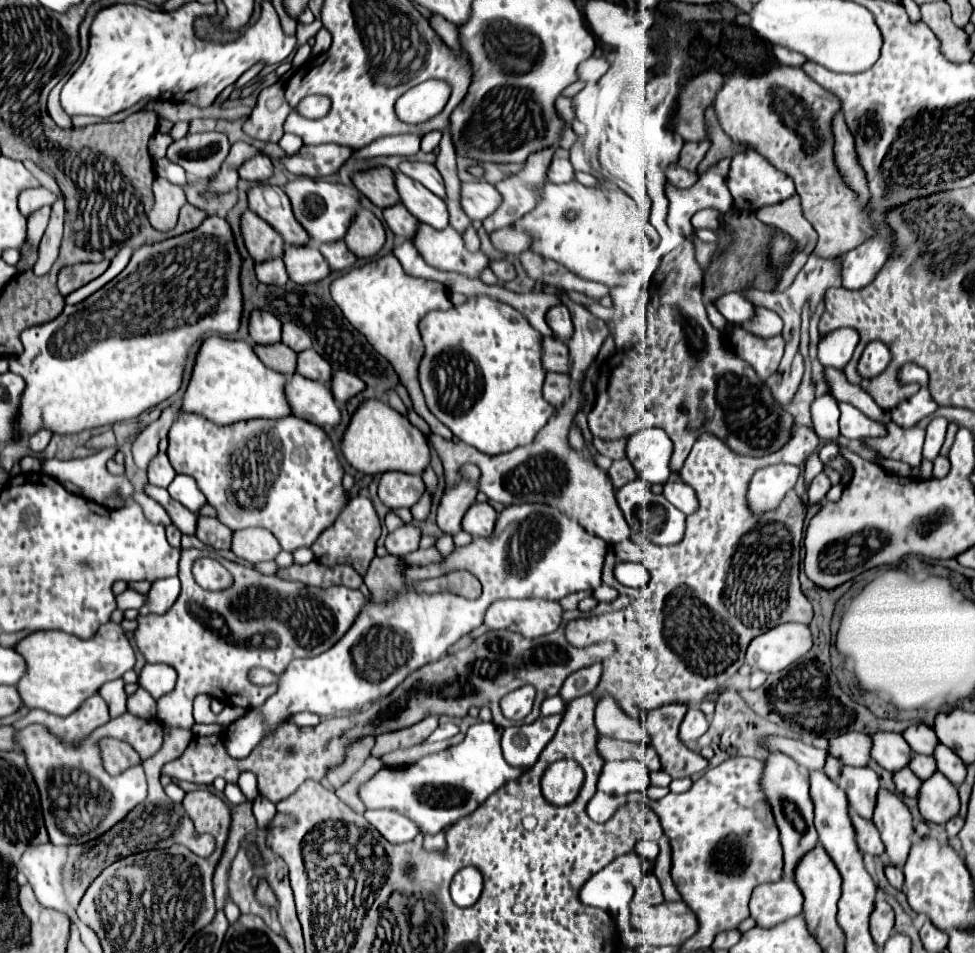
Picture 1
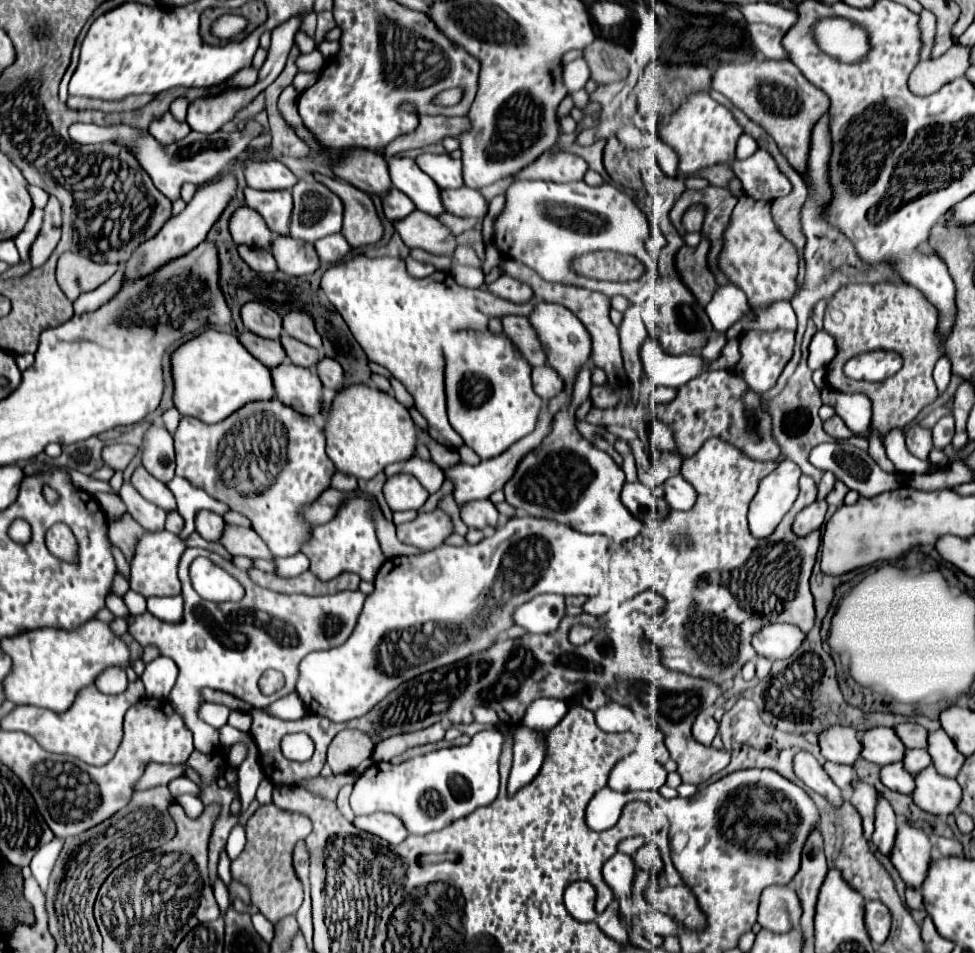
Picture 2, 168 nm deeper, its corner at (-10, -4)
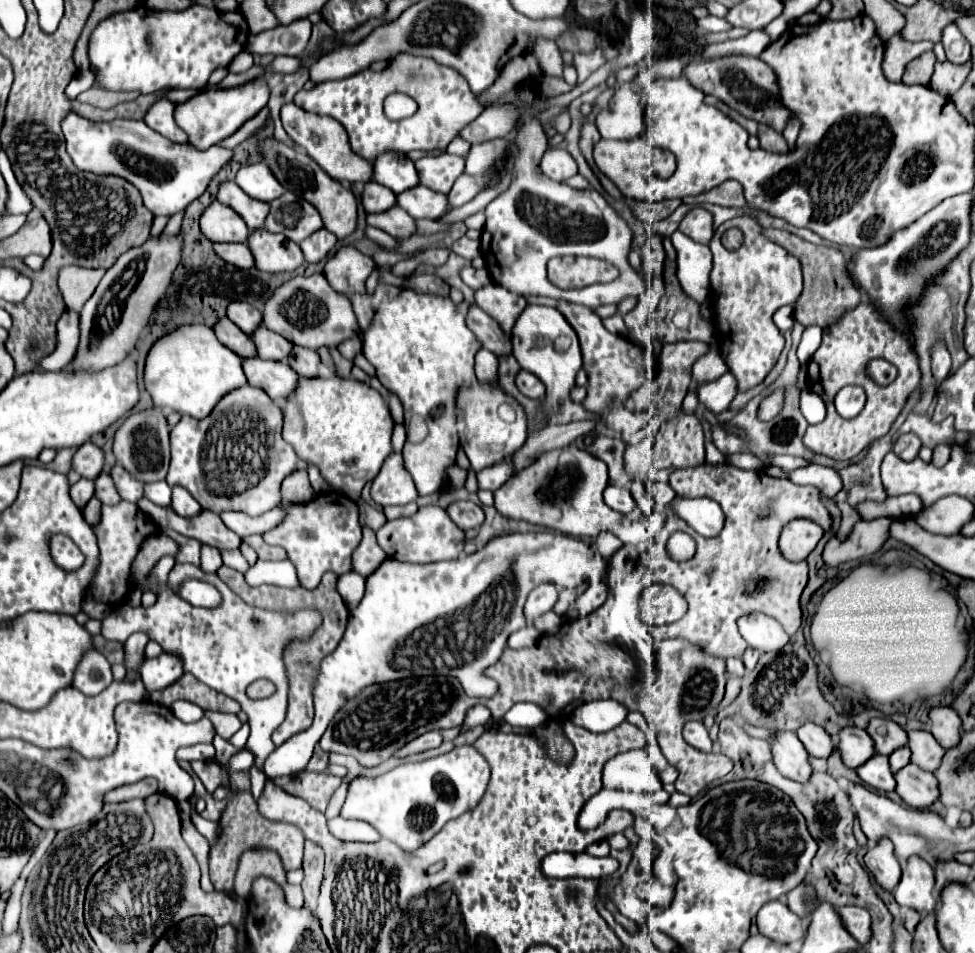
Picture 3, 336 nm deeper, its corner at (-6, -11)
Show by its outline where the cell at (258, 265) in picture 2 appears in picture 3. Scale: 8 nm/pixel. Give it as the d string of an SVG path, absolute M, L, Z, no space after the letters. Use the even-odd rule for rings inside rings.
M222 242L222 244L212 244L214 252L228 264L236 268L252 268L254 258L250 256L250 250L246 244L236 244L236 242Z

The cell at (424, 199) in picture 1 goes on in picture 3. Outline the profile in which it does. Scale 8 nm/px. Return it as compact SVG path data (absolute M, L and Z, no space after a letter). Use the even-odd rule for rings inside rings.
M384 152L382 156L374 158L372 170L374 170L374 180L390 188L394 194L418 186L418 174L414 162L406 154Z

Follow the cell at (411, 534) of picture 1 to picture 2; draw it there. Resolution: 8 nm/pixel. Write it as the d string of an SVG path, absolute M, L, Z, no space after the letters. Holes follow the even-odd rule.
M436 509L432 513L418 515L410 523L402 523L396 527L396 535L402 543L414 545L422 551L432 551L438 545L444 543L444 539L452 533L452 523L450 517Z

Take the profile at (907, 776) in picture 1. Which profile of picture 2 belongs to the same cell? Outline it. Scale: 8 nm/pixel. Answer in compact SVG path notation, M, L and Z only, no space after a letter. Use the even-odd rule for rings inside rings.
M898 763L886 765L886 767L882 767L880 775L882 775L882 783L892 791L912 795L914 789L916 789L914 777L910 777L910 773L906 773L904 765L898 765Z

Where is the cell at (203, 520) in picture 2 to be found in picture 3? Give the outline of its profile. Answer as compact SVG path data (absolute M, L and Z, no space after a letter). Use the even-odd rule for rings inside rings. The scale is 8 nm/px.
M178 484L172 486L172 504L170 504L170 508L174 508L174 512L184 516L184 518L192 518L202 510L202 506L190 496L190 492L186 492L186 488L182 488Z

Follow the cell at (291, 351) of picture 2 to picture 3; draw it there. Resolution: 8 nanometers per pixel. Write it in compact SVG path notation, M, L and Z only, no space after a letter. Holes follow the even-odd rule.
M260 326L256 328L252 334L250 334L254 346L256 346L256 352L262 360L280 360L280 362L286 362L286 358L290 356L292 352L292 346L286 338L282 338L280 334L268 330L266 326Z

